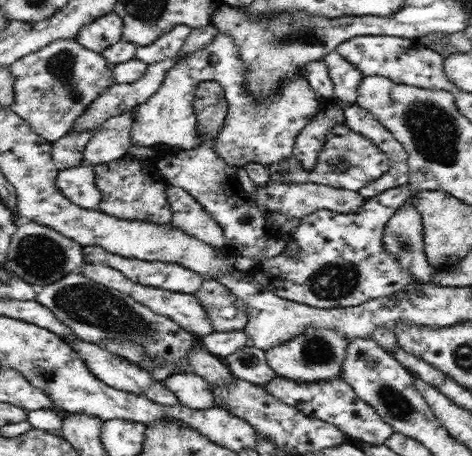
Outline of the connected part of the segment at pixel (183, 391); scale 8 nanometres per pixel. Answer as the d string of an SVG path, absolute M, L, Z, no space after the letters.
M193 371L175 373L165 383L185 407L205 411L218 405L214 387Z

